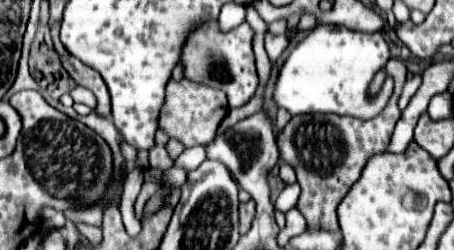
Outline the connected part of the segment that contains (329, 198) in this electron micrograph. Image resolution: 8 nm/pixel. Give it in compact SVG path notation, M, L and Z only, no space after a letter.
M390 58L386 66L380 70L382 78L390 76L394 80L394 92L384 106L384 110L374 116L372 120L362 120L354 116L338 116L338 114L308 114L308 116L294 116L288 126L278 134L278 148L280 160L288 162L296 170L298 184L302 188L300 200L296 208L308 220L308 230L324 228L324 230L338 230L336 206L346 196L348 188L360 178L360 172L366 160L374 154L384 152L388 146L390 134L394 124L400 118L400 110L396 106L400 90L406 80L406 64L400 58Z

